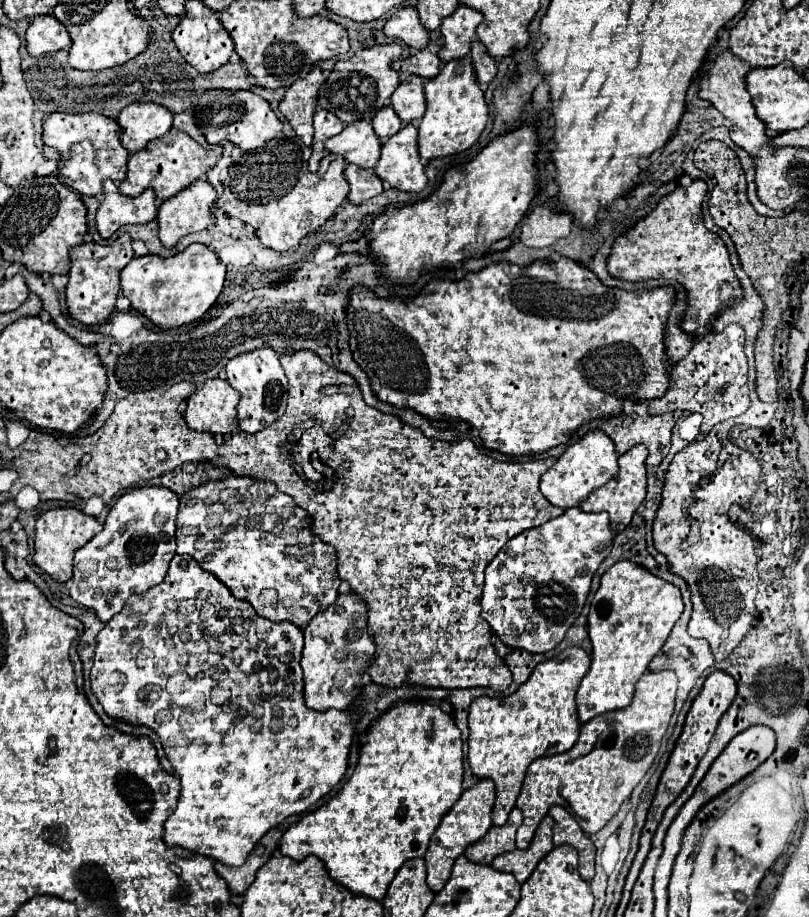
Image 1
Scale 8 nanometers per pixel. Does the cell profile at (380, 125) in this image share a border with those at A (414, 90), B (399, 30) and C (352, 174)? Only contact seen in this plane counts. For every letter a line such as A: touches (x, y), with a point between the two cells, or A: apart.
A: touches (396, 113)
B: apart
C: apart

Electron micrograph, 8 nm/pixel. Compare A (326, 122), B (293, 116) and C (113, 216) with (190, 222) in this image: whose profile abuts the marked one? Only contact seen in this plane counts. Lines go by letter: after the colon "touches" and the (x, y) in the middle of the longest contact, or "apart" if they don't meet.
A: apart
B: apart
C: touches (158, 210)

